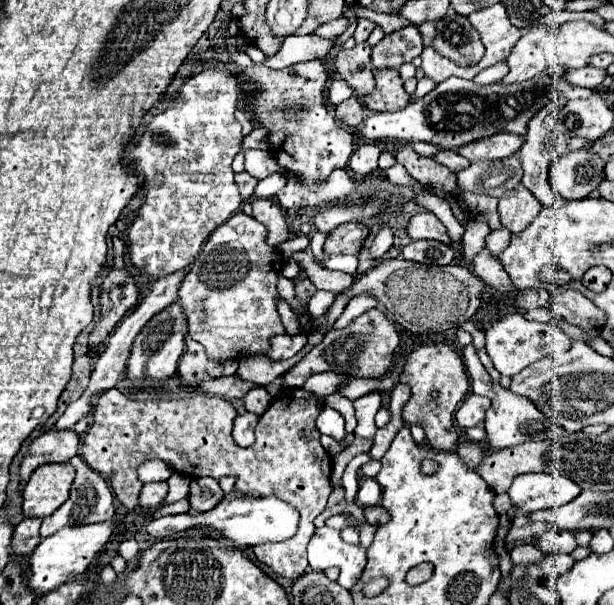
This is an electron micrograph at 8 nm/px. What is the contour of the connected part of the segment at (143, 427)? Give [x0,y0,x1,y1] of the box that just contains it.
[81,389,331,579]

